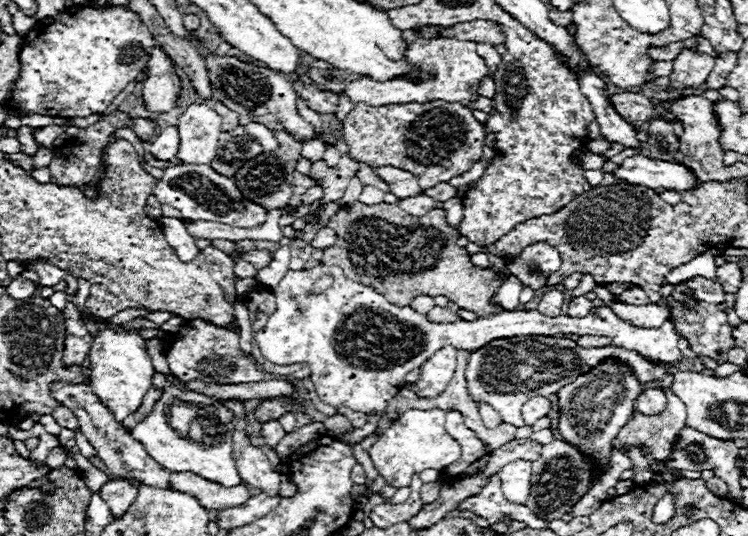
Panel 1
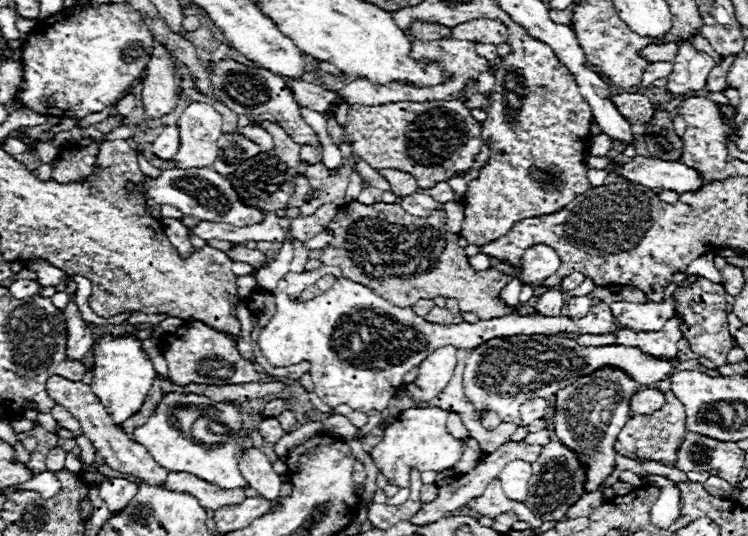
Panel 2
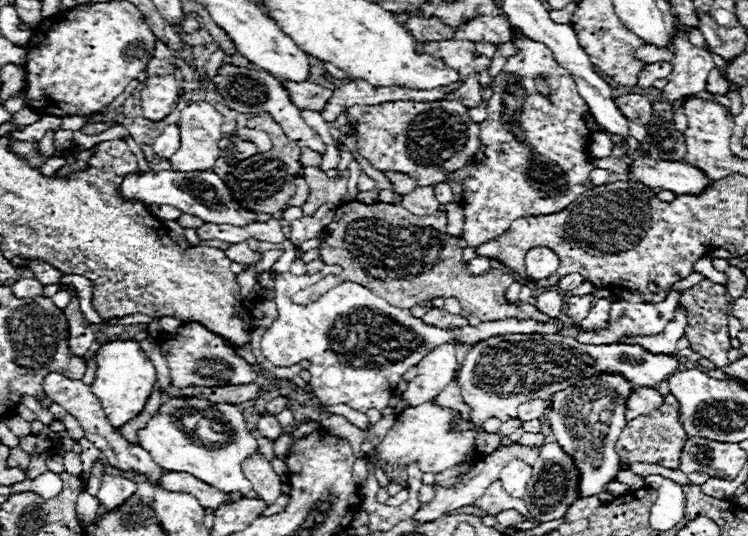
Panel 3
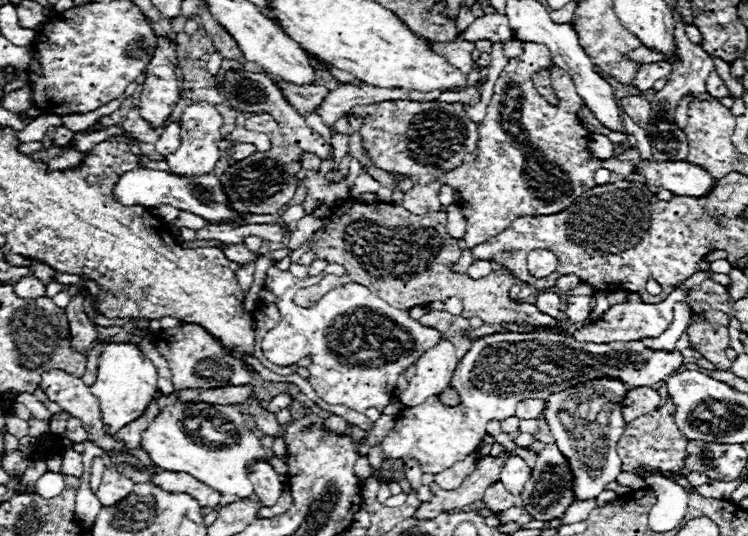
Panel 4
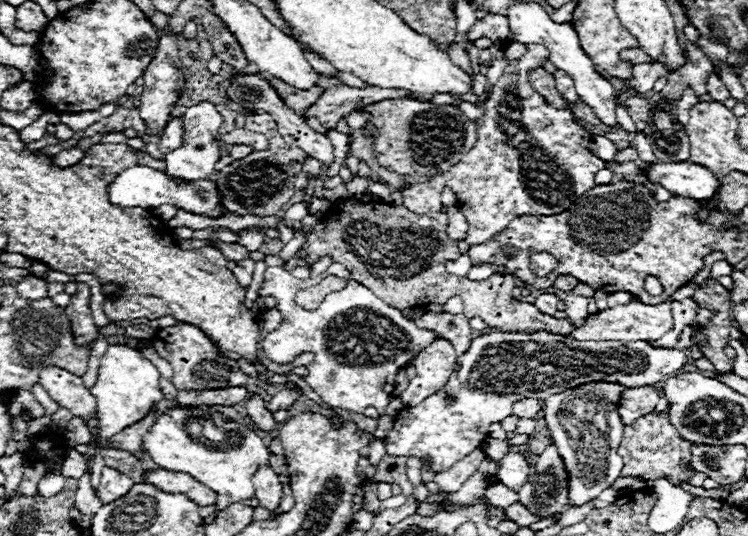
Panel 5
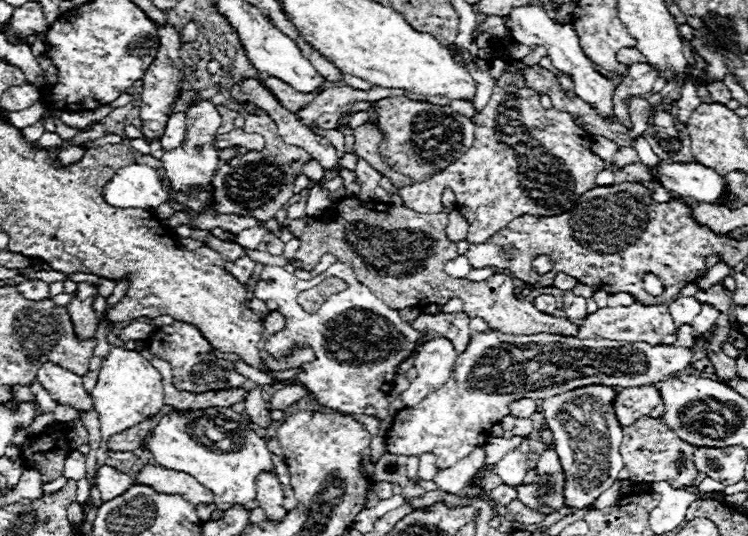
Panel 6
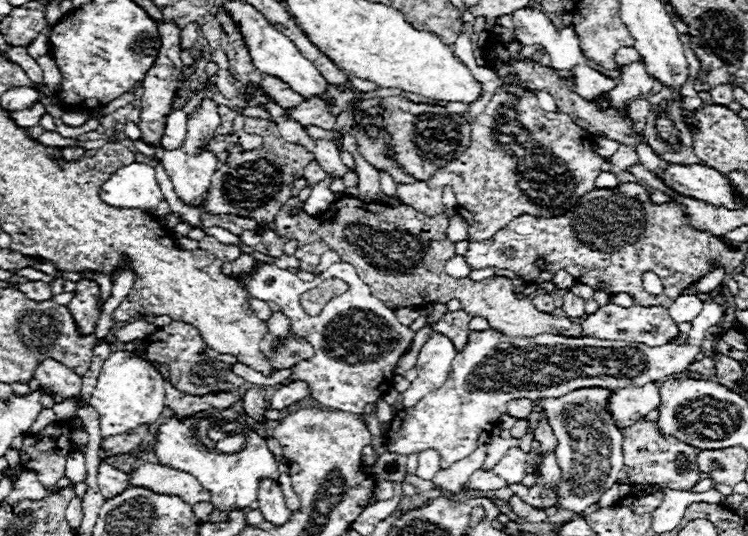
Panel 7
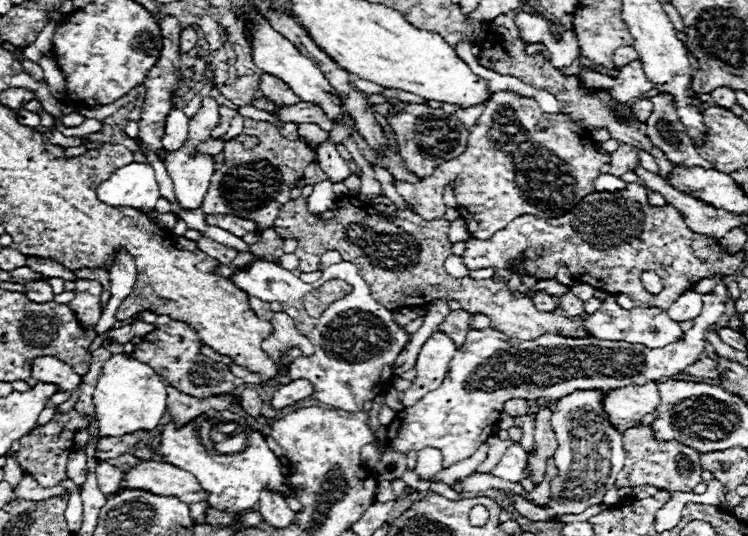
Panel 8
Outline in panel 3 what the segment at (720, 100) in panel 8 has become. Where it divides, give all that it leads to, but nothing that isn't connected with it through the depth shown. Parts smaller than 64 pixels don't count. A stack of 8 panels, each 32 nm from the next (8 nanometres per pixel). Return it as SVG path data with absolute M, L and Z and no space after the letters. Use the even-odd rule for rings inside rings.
M714 68L714 72L710 72L710 76L708 76L706 90L708 90L710 94L720 94L720 96L728 94L728 82L720 76L720 72L718 72L716 68Z

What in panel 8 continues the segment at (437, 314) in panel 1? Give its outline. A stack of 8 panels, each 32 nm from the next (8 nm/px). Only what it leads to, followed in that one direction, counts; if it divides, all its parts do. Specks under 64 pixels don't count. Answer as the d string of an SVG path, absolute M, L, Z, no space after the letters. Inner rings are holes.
M456 310L456 312L450 312L448 316L446 316L446 320L440 324L440 332L446 332L452 340L454 340L454 344L460 348L462 346L462 340L466 338L466 332L468 332L468 328L470 328L470 314L468 312L464 312L464 310Z

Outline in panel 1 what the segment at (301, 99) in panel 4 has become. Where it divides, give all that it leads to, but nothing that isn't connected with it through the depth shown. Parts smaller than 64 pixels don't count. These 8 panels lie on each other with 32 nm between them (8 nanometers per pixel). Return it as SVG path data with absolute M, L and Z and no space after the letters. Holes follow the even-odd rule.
M292 80L296 94L308 104L308 108L320 112L320 114L334 114L338 110L338 94L320 90L316 86L304 84L300 80Z

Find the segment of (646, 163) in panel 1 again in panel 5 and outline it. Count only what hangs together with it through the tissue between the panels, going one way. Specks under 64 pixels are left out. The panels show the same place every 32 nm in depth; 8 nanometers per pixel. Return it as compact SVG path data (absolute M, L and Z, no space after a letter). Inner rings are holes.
M658 162L652 166L644 164L648 180L664 186L674 196L712 200L720 188L720 178L712 170L692 162Z

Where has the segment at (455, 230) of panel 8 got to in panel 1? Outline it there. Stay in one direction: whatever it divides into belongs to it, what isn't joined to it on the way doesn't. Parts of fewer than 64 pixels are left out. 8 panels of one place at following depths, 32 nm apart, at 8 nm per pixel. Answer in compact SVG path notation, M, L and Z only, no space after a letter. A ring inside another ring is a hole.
M456 198L444 202L444 210L446 210L446 218L448 218L448 226L458 228L460 220L462 220L462 204L456 202Z

